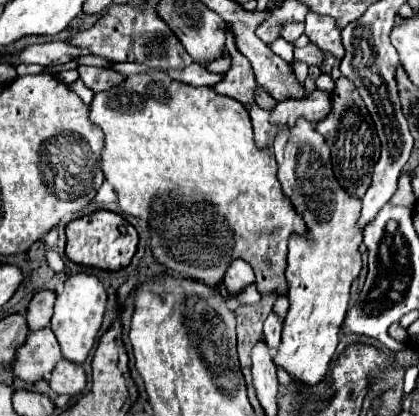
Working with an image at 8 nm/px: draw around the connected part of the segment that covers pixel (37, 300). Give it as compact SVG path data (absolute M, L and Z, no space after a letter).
M39 291L33 295L29 307L27 307L27 327L29 331L39 331L49 325L53 315L53 303L55 293L53 291Z

